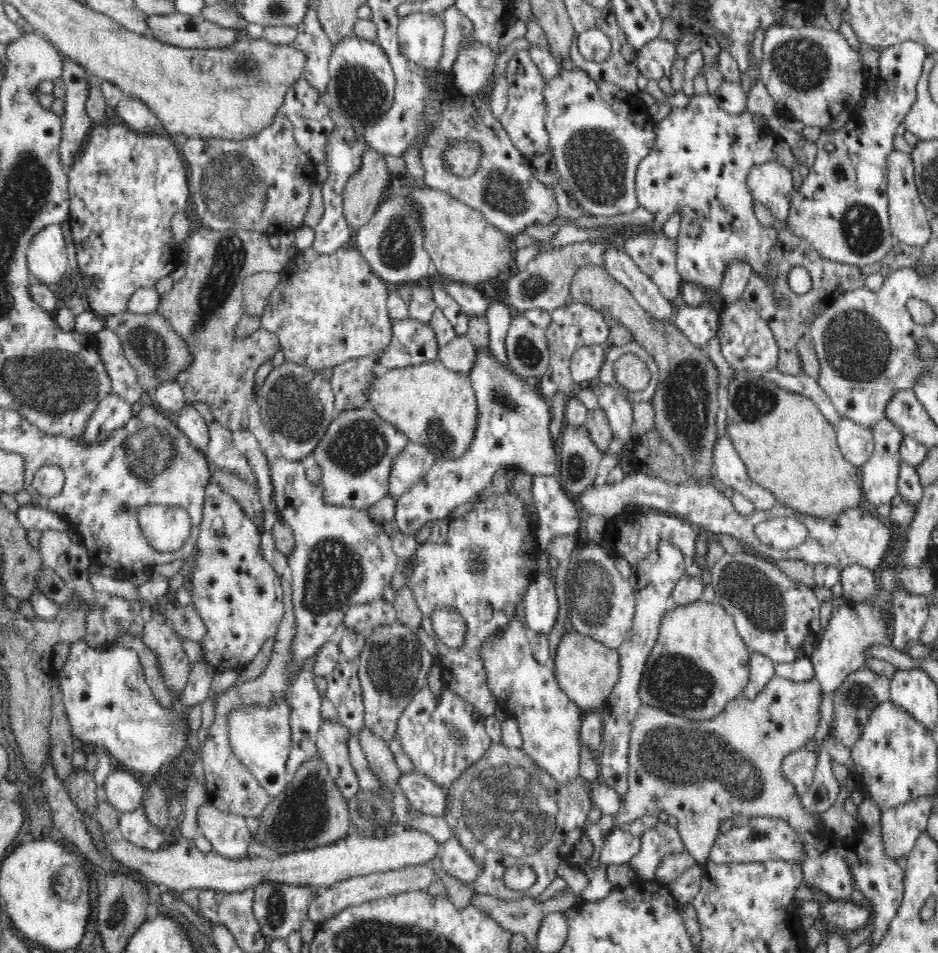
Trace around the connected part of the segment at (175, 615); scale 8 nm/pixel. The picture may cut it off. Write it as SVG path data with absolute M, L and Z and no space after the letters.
M160 604L160 612L168 618L174 632L178 632L178 634L182 634L184 638L190 638L190 640L196 638L192 642L201 642L207 632L206 624L203 623L198 609L193 604L186 605L186 608Z

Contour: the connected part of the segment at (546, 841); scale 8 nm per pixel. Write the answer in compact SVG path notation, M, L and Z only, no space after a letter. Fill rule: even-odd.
M492 743L483 760L467 768L447 794L448 808L443 817L464 849L476 859L476 863L482 863L481 873L475 878L475 892L504 900L535 898L548 888L556 877L556 868L573 854L575 845L585 832L588 812L592 810L591 794L582 776L568 787L560 785L538 768L523 750L507 748L503 743ZM514 866L529 868L534 874L528 890L512 890L504 884L503 872Z

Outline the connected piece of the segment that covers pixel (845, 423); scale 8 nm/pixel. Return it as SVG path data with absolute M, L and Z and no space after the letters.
M840 416L836 431L839 447L847 460L856 467L862 466L872 456L874 439L871 427L856 424L853 420Z

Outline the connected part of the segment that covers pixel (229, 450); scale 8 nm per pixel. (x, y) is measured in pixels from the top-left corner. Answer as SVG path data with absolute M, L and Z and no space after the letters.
M212 421L207 424L210 432L210 442L208 452L212 462L220 469L232 471L240 479L244 479L257 490L257 480L252 468L248 464L247 458L234 446L232 442L232 432L219 421Z

